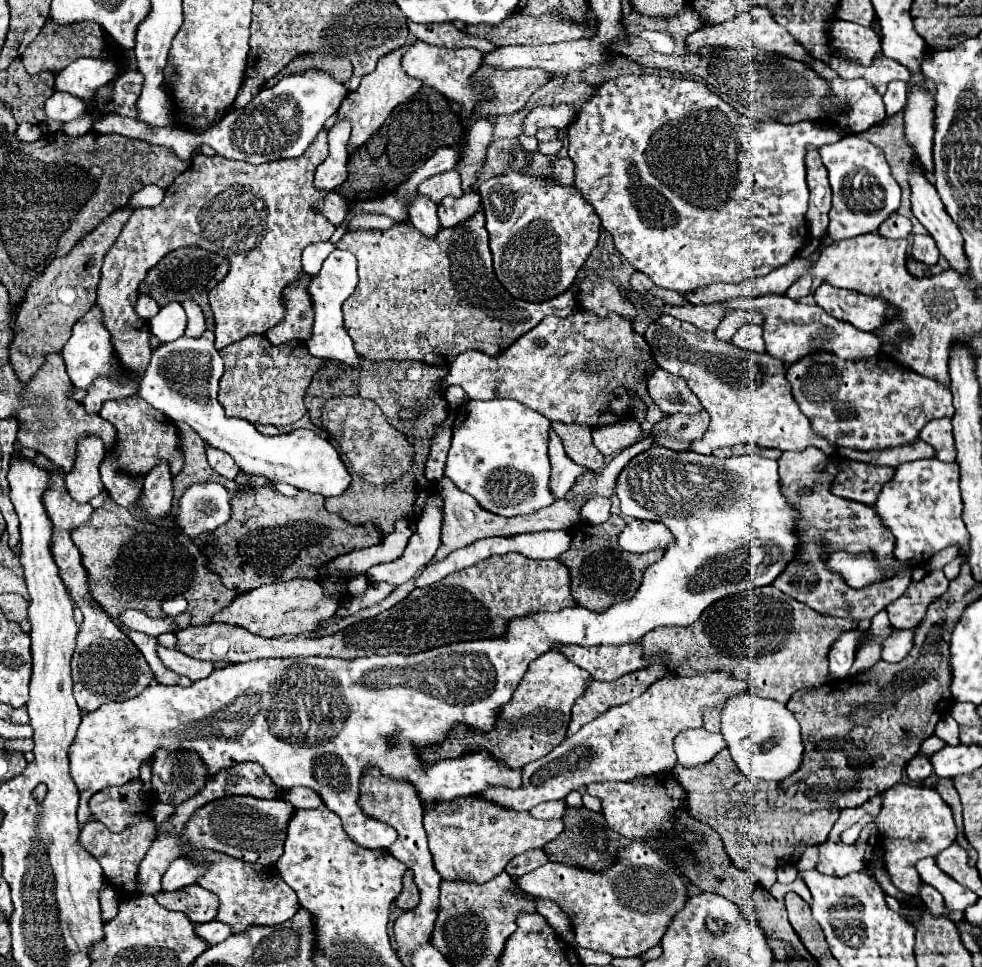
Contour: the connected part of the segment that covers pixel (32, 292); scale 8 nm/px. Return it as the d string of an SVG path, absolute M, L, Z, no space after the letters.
M119 208L109 218L105 218L75 250L71 250L63 258L55 258L47 270L31 282L27 288L25 302L21 304L15 324L13 324L13 340L9 346L9 362L19 378L19 382L25 386L33 374L43 366L47 354L61 352L65 342L71 336L71 326L91 308L97 296L97 284L101 276L101 262L107 254L107 250L117 240L123 224L131 216L131 208Z

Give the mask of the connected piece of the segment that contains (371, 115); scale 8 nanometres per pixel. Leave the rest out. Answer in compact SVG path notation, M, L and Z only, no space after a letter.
M403 48L393 50L391 54L379 58L377 68L371 74L363 76L359 88L349 92L347 98L341 102L341 108L337 112L337 122L341 122L343 118L349 118L349 122L351 122L351 138L349 138L349 150L347 150L349 154L355 154L357 148L361 144L365 144L383 126L383 122L389 118L389 114L401 102L407 102L419 90L421 82L403 72L403 68L399 64L401 56L403 56Z

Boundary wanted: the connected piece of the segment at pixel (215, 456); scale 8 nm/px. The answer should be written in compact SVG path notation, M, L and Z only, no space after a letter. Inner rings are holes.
M207 446L207 460L209 460L211 468L213 468L217 474L221 474L221 476L225 476L225 478L229 478L229 480L233 480L233 478L239 474L239 468L237 468L237 464L233 462L233 458L231 458L229 454L223 454L221 450L215 450L215 448ZM233 466L237 468L235 474L231 472Z

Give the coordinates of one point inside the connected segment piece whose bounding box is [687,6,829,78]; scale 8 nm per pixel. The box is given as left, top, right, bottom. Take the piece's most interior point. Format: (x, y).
(756, 29)

